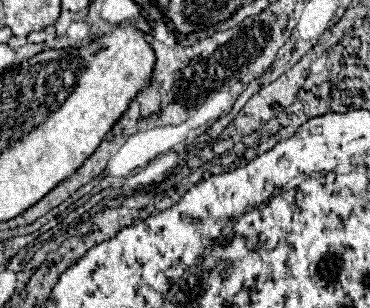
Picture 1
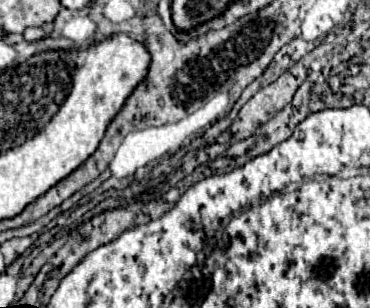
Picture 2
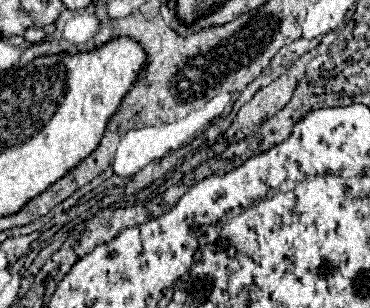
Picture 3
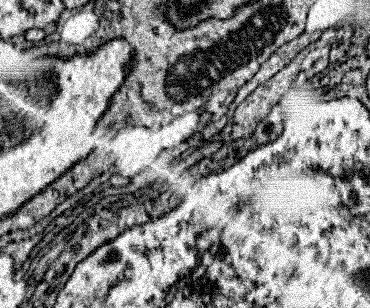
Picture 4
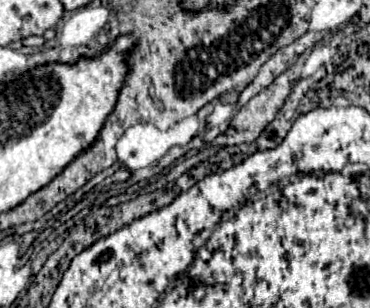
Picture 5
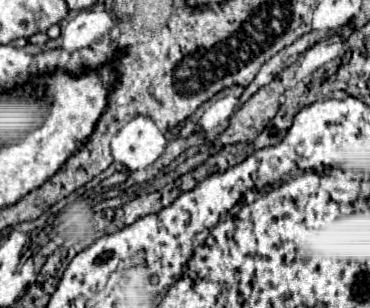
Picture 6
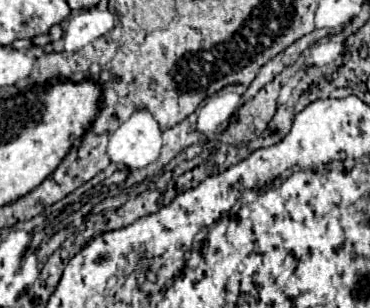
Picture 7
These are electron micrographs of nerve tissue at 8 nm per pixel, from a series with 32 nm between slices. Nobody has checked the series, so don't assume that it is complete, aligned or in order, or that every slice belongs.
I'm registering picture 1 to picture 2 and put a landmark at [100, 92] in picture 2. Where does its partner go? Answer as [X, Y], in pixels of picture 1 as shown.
[102, 91]

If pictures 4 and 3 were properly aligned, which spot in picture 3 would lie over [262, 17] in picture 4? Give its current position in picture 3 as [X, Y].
[260, 19]

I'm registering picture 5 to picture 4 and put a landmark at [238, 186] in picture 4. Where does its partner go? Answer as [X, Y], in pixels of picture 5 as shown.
[240, 187]

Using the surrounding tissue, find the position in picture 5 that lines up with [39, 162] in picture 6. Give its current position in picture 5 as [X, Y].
[42, 159]

